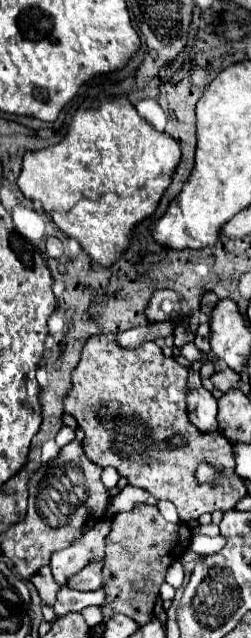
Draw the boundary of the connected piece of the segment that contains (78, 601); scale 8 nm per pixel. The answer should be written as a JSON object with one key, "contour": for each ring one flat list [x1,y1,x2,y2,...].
{"contour":[[61,587,59,595,57,595,57,603,53,605,53,611,55,611,55,617,59,619,67,613,81,613,89,605,101,605,103,601,105,601,103,589,83,593,83,591,75,591,75,589,71,591,69,587]]}

